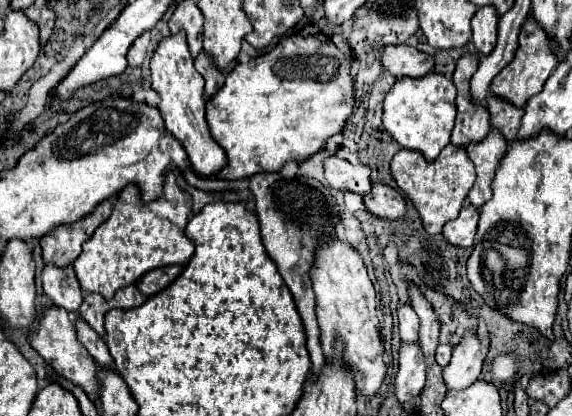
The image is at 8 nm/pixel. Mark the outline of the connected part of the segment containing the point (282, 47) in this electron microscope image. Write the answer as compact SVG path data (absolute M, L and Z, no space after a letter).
M293 34L293 36L287 36L283 38L271 52L267 54L261 54L257 58L251 58L249 62L245 64L237 64L233 72L227 74L227 80L225 84L219 88L219 94L213 94L209 98L209 132L213 136L213 140L225 150L227 154L227 166L217 172L215 178L219 180L237 180L237 178L249 178L249 176L255 176L259 172L279 172L287 162L295 160L295 162L303 162L307 160L309 156L313 156L315 152L319 152L325 144L325 140L337 132L341 132L341 128L345 126L345 120L349 118L351 114L351 108L353 108L353 80L351 80L351 74L349 74L349 56L345 56L333 42L321 42L313 36L299 36L299 34Z

